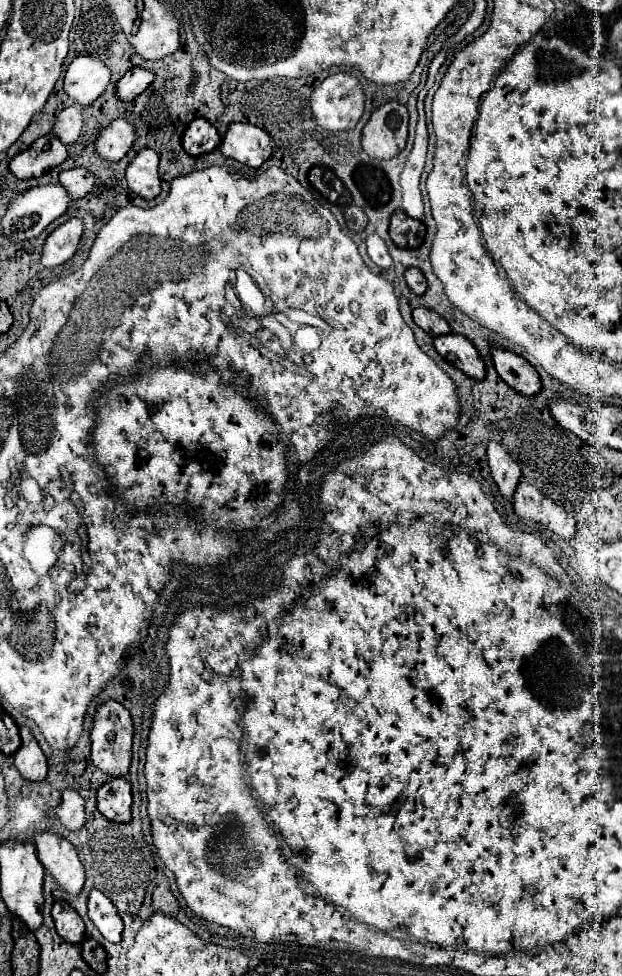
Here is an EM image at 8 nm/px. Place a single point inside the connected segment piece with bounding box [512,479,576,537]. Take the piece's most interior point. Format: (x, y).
(529, 502)

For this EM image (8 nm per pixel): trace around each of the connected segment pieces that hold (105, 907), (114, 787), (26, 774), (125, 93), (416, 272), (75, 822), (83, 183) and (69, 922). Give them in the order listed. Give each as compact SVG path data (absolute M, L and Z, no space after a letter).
M92 889L88 899L88 917L98 927L98 931L112 943L120 941L122 935L122 919L114 903L98 889Z
M124 775L108 779L98 789L98 811L110 821L128 821L130 819L130 783Z
M20 725L20 737L22 737L22 745L12 755L16 769L28 781L44 779L48 767L46 767L46 757L42 753L38 741L32 737L32 731L26 725Z
M134 67L130 69L116 85L116 91L120 95L122 101L132 101L136 95L140 95L152 81L156 79L156 75L150 69L144 67Z
M416 267L406 269L404 279L406 279L406 283L408 283L408 287L410 287L412 293L416 293L416 295L424 295L426 293L426 279L424 279L424 275L422 275L420 269L416 269Z
M66 789L62 791L62 801L56 807L56 815L60 819L60 823L72 831L78 831L86 817L84 817L84 799L80 797L78 791L74 789Z
M76 167L60 173L60 185L74 197L86 197L94 187L94 173L86 167Z
M56 901L52 907L52 919L56 923L56 931L70 943L80 943L84 939L84 921L76 913L76 909L66 901Z

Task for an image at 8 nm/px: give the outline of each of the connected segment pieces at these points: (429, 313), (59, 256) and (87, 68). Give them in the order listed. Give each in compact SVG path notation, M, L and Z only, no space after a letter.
M418 307L418 309L414 309L412 315L414 315L414 323L416 323L422 331L426 331L428 335L432 335L432 337L438 337L438 335L444 335L444 333L450 333L448 323L446 323L436 311L432 311L432 309Z
M70 219L58 229L54 229L42 249L42 265L44 267L56 267L62 265L64 261L72 259L72 255L78 249L78 241L82 237L84 223L80 219Z
M76 57L66 71L64 91L80 105L92 105L108 87L112 71L96 57Z

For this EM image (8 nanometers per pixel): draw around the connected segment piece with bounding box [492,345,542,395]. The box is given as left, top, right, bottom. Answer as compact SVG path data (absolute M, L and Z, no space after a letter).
M492 347L492 361L500 377L514 389L520 391L522 395L534 395L540 391L542 383L536 373L536 369L520 355L514 351L508 351L504 347Z

